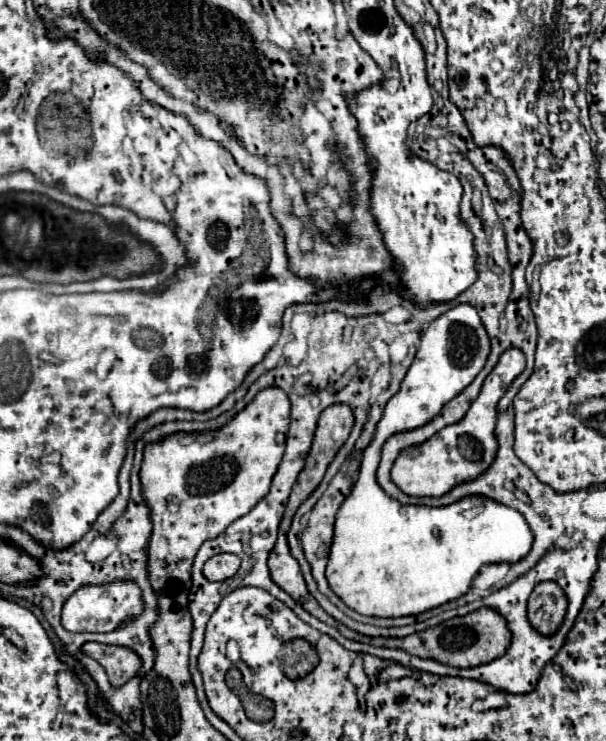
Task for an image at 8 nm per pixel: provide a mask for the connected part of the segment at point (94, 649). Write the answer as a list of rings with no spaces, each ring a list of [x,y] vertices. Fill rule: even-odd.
[[[86,642],[80,650],[82,650],[82,654],[98,660],[106,668],[112,688],[120,688],[128,678],[138,674],[140,658],[138,658],[138,654],[134,654],[128,648]]]

